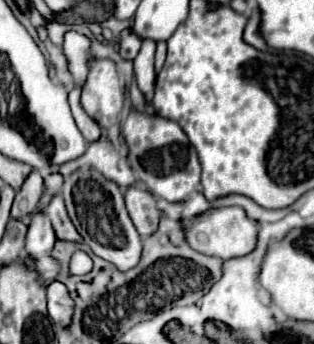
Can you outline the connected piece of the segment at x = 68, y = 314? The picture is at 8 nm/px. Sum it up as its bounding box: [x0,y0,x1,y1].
[47,281,73,327]

